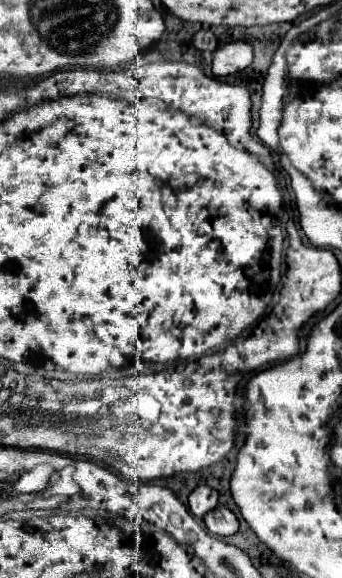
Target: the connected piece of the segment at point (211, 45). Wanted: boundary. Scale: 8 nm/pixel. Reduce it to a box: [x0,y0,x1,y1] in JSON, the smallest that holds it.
[193,30,217,52]

